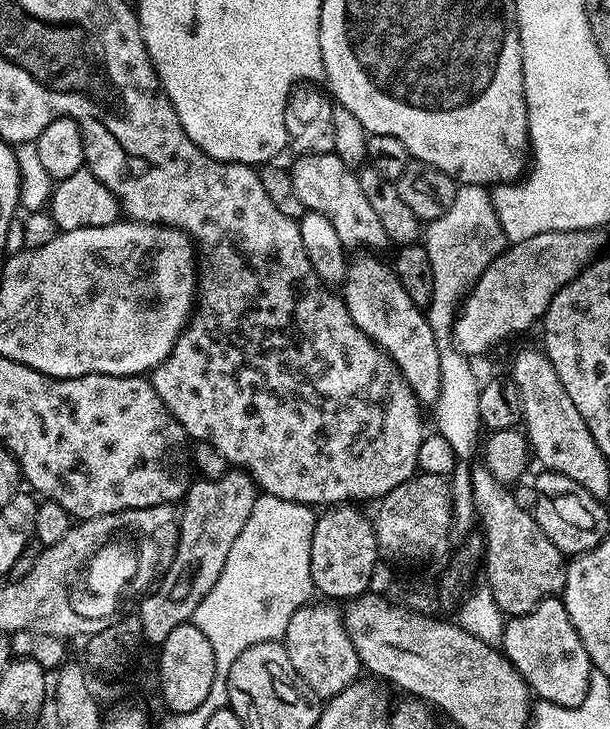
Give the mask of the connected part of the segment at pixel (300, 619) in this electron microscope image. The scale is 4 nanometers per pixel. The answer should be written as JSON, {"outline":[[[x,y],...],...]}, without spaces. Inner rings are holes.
{"outline":[[[315,604],[294,613],[288,629],[284,631],[282,643],[288,651],[290,666],[296,672],[297,681],[313,697],[331,698],[357,683],[356,675],[362,672],[360,653],[354,650],[354,642],[348,637],[343,619],[339,615],[331,616],[322,605]]]}

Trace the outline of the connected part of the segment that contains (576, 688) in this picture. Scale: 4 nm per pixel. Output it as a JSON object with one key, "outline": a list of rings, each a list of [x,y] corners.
{"outline":[[[563,599],[543,600],[533,612],[511,617],[504,625],[502,651],[516,667],[520,677],[527,682],[529,689],[537,697],[541,696],[541,701],[563,708],[577,708],[582,706],[582,702],[586,702],[588,687],[592,684],[594,675],[592,660],[586,654],[586,646],[582,646],[582,638],[578,638],[578,630],[574,630],[574,622],[570,622],[570,614],[564,609]]]}

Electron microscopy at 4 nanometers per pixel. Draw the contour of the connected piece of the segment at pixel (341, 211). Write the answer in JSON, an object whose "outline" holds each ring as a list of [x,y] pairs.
{"outline":[[[334,151],[300,154],[290,164],[290,171],[294,190],[298,190],[298,198],[302,198],[305,209],[309,212],[321,212],[330,218],[343,244],[352,246],[359,240],[369,240],[374,247],[380,248],[389,243],[386,230],[382,230],[382,222],[378,222],[378,214],[374,214],[370,206],[365,185],[360,183],[359,175],[344,164]]]}

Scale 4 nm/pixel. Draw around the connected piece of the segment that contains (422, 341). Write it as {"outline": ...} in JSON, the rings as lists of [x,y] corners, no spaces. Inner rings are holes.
{"outline":[[[360,256],[356,261],[349,263],[346,268],[346,275],[342,281],[342,299],[347,308],[352,323],[365,332],[388,356],[391,357],[396,367],[408,381],[409,387],[413,389],[421,405],[435,405],[440,393],[440,367],[438,366],[438,346],[432,333],[432,327],[428,325],[427,315],[414,302],[410,302],[410,294],[402,290],[402,282],[396,277],[396,269],[391,263],[379,260],[376,256]],[[396,324],[412,324],[410,332],[402,336],[402,330],[396,328]]]}

